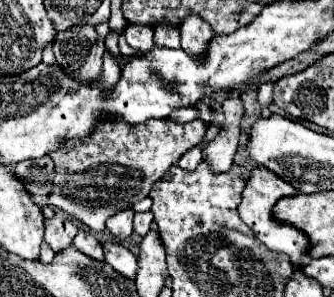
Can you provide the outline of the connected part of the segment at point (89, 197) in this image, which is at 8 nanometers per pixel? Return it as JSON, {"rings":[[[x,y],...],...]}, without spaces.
{"rings":[[[119,117],[113,121],[105,121],[105,125],[97,127],[97,131],[91,137],[73,139],[67,143],[67,147],[57,149],[49,155],[55,161],[55,177],[53,177],[53,191],[49,193],[47,201],[49,205],[79,219],[91,231],[103,233],[107,219],[111,219],[117,211],[133,207],[133,203],[145,199],[153,183],[157,183],[157,179],[161,179],[161,175],[165,175],[165,171],[171,165],[175,165],[187,149],[201,143],[205,131],[207,125],[201,123],[201,119],[189,123],[177,123],[171,119],[151,119],[139,127],[131,127]]]}

